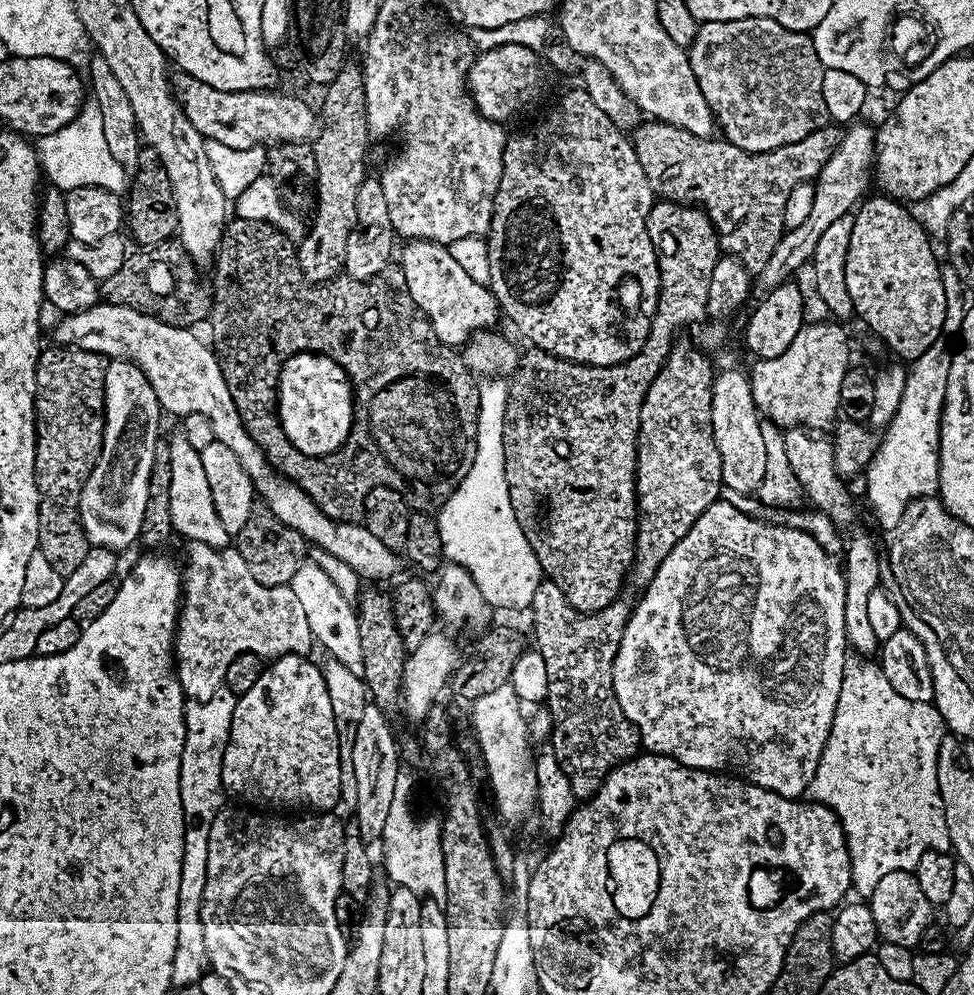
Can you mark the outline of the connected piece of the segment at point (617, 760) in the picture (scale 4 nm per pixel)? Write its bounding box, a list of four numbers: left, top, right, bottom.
[532,578,642,802]

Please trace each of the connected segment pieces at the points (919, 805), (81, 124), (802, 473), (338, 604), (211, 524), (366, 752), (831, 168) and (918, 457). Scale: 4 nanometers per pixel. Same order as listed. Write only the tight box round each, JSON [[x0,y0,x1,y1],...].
[[807,663,949,894],[34,102,130,194],[784,428,856,526],[289,560,363,677],[167,430,230,548],[354,702,398,842],[758,122,876,290],[867,339,952,530]]

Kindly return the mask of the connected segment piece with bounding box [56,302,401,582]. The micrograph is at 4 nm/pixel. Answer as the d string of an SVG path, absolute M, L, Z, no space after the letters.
M99 302L81 312L65 315L62 320L56 332L58 343L77 344L82 351L97 352L103 358L129 360L146 374L165 413L173 412L177 418L189 416L192 412L205 416L214 430L216 440L230 446L230 450L238 454L242 468L252 479L257 497L275 516L282 518L286 526L298 530L305 541L340 558L368 582L380 582L376 580L384 580L399 570L401 557L393 549L382 546L382 542L374 538L374 534L370 534L363 523L342 524L331 520L297 484L273 469L263 450L257 446L254 438L250 438L243 425L234 406L234 398L230 398L230 390L216 361L215 351L209 345L207 348L195 336L192 328L175 328L150 314L130 310L130 306L114 306L107 302Z

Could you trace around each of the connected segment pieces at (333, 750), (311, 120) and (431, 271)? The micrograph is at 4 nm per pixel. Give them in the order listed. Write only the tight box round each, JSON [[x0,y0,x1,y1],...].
[[222,656,340,814],[174,76,318,150],[398,240,502,346]]

